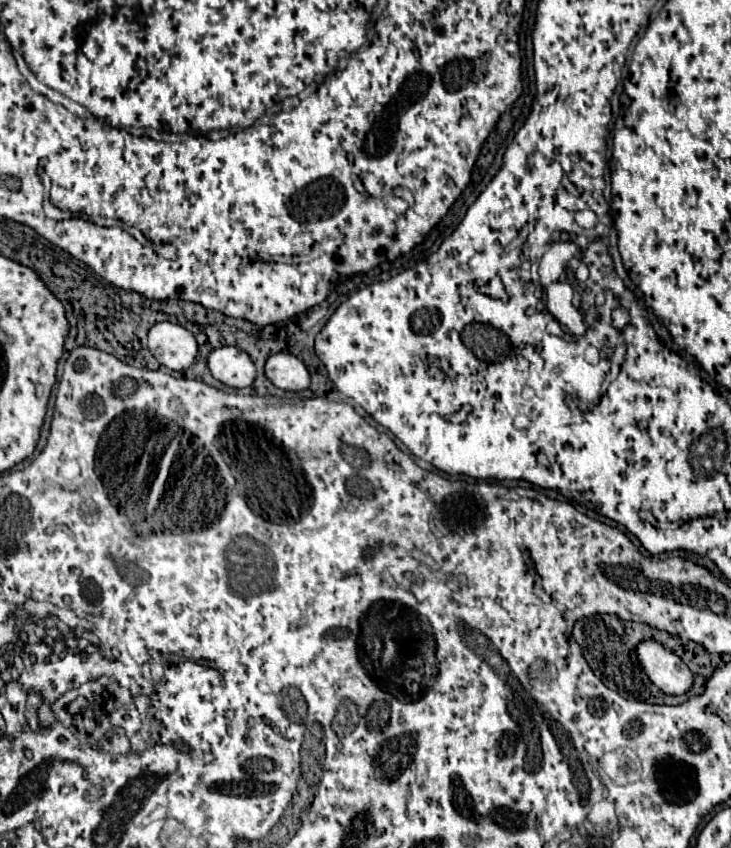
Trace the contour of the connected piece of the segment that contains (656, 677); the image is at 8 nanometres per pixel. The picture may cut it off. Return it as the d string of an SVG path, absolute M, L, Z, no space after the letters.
M657 639L641 641L637 645L637 659L645 669L647 677L663 691L663 693L685 693L691 683L693 675L689 667L669 649L665 649Z

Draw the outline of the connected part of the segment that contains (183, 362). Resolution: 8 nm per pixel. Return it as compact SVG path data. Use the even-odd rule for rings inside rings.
M163 321L149 329L149 351L167 369L183 371L195 361L197 341L183 325Z

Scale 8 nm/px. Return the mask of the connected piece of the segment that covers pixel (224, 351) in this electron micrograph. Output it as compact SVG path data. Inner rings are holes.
M225 345L211 351L207 365L217 381L235 389L253 385L257 377L253 359L243 349L233 347L233 345Z

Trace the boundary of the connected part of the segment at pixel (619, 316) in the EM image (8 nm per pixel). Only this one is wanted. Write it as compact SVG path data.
M617 305L617 307L613 309L611 317L613 317L613 325L615 325L615 327L625 327L625 325L629 323L629 311L627 311L623 305Z

